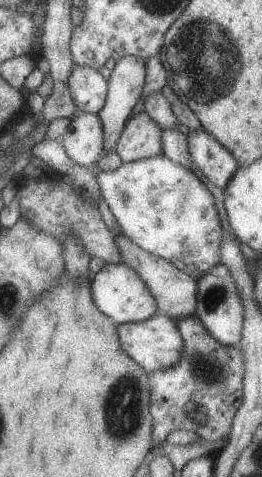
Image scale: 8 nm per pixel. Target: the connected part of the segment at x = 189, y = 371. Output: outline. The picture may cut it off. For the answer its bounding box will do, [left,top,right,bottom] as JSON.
[148,314,244,445]

